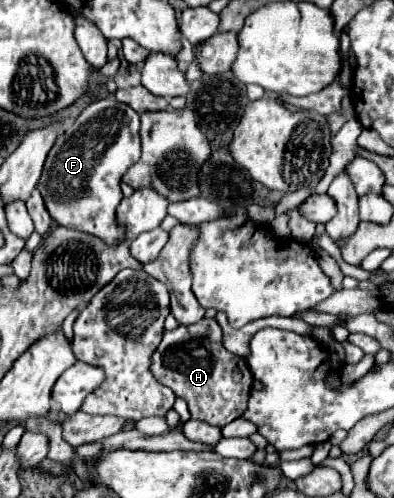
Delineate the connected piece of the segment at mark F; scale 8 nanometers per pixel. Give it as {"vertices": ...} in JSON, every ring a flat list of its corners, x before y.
{"vertices":[[103,98,89,104,59,138,47,156,39,190,51,218,71,230,93,234,107,244,117,244,125,232,117,228,117,204,121,202,121,178,139,160,139,114,119,104,115,98]]}

